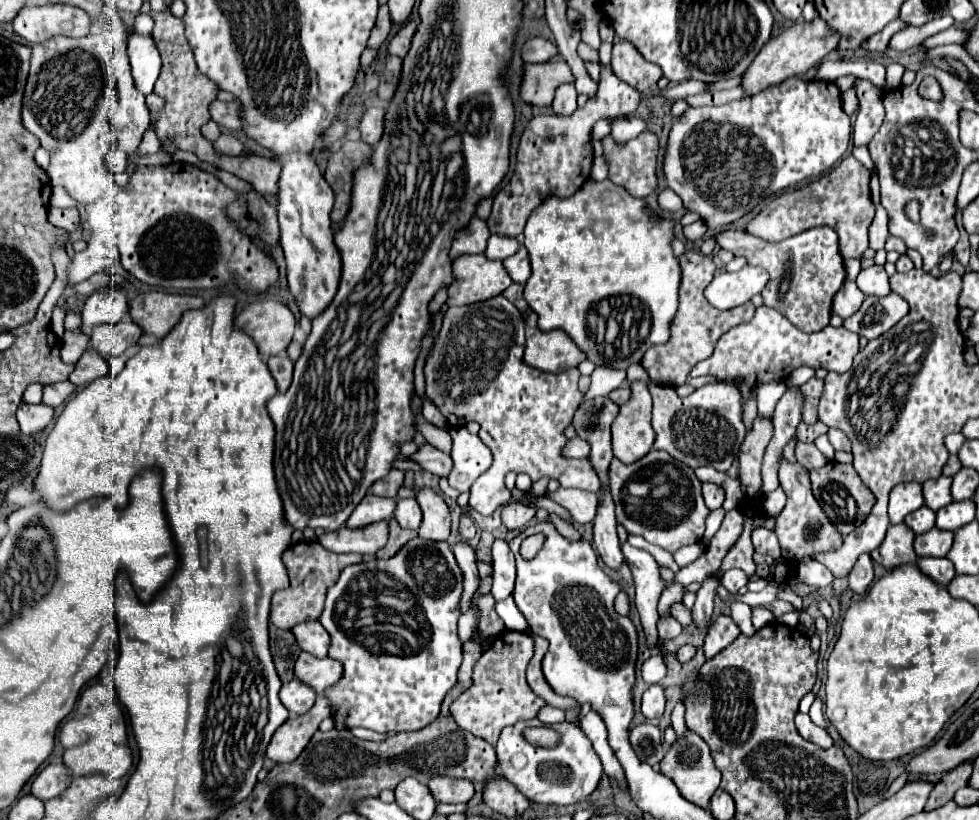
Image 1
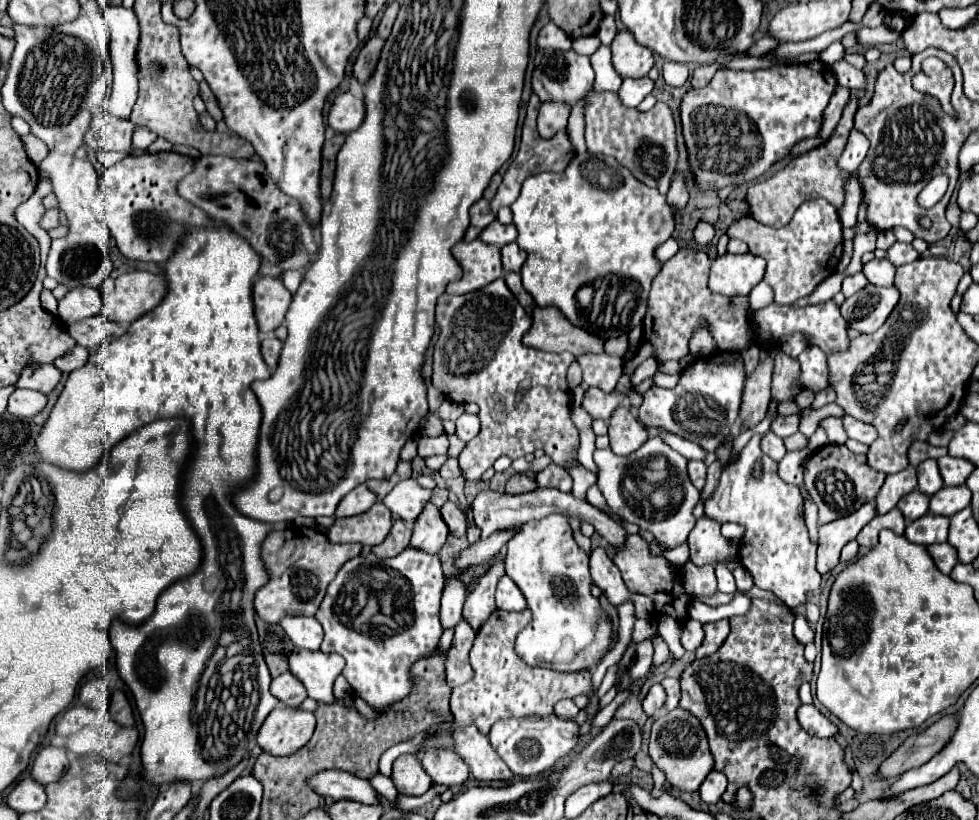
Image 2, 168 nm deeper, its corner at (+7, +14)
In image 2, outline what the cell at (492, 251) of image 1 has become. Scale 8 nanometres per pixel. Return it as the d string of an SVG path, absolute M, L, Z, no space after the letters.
M493 220L479 236L485 244L493 244L493 246L499 246L503 248L505 244L511 244L515 242L517 238L517 228L513 224L501 224L499 220Z

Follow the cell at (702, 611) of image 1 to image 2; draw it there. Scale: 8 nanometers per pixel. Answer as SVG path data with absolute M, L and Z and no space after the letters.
M703 516L697 520L695 528L687 538L693 564L717 564L723 558L737 556L737 544L729 544L729 540L721 536L719 528L721 524L717 524L717 520L713 518Z

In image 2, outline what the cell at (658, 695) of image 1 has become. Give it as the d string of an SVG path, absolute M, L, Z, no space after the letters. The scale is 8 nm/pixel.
M653 684L651 690L649 690L649 694L643 700L645 714L647 716L655 716L663 708L663 704L665 704L665 690L663 690L661 684Z

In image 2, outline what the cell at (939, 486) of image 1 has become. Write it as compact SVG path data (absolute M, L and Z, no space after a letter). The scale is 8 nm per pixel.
M925 460L917 466L917 480L919 480L919 490L927 496L931 496L943 488L943 478L939 474L935 460Z

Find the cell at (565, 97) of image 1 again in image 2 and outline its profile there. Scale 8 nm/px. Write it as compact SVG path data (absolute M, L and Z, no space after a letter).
M543 102L539 108L537 130L541 138L553 138L559 130L567 128L569 106L563 102Z

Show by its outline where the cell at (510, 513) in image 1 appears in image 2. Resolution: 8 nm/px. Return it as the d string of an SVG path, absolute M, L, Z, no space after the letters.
M513 474L509 480L507 480L507 486L505 486L505 492L509 494L523 494L523 492L531 492L537 488L537 482L525 474Z

